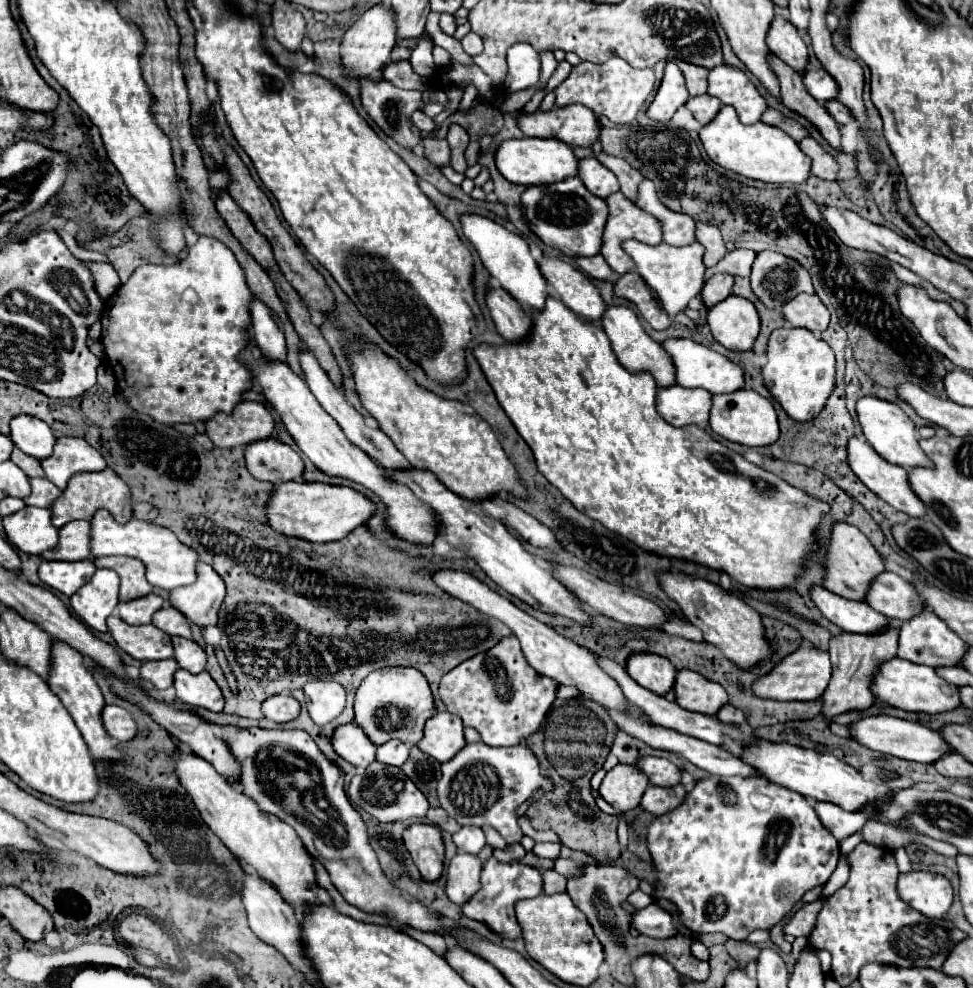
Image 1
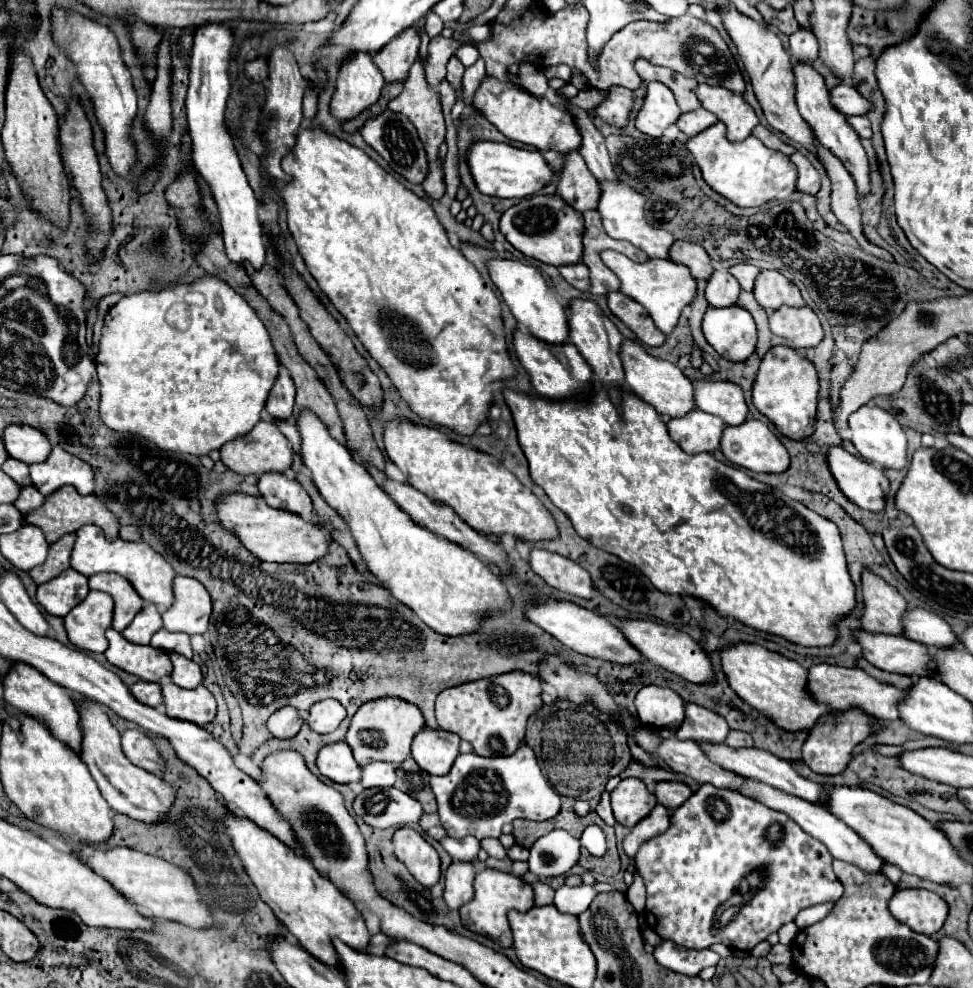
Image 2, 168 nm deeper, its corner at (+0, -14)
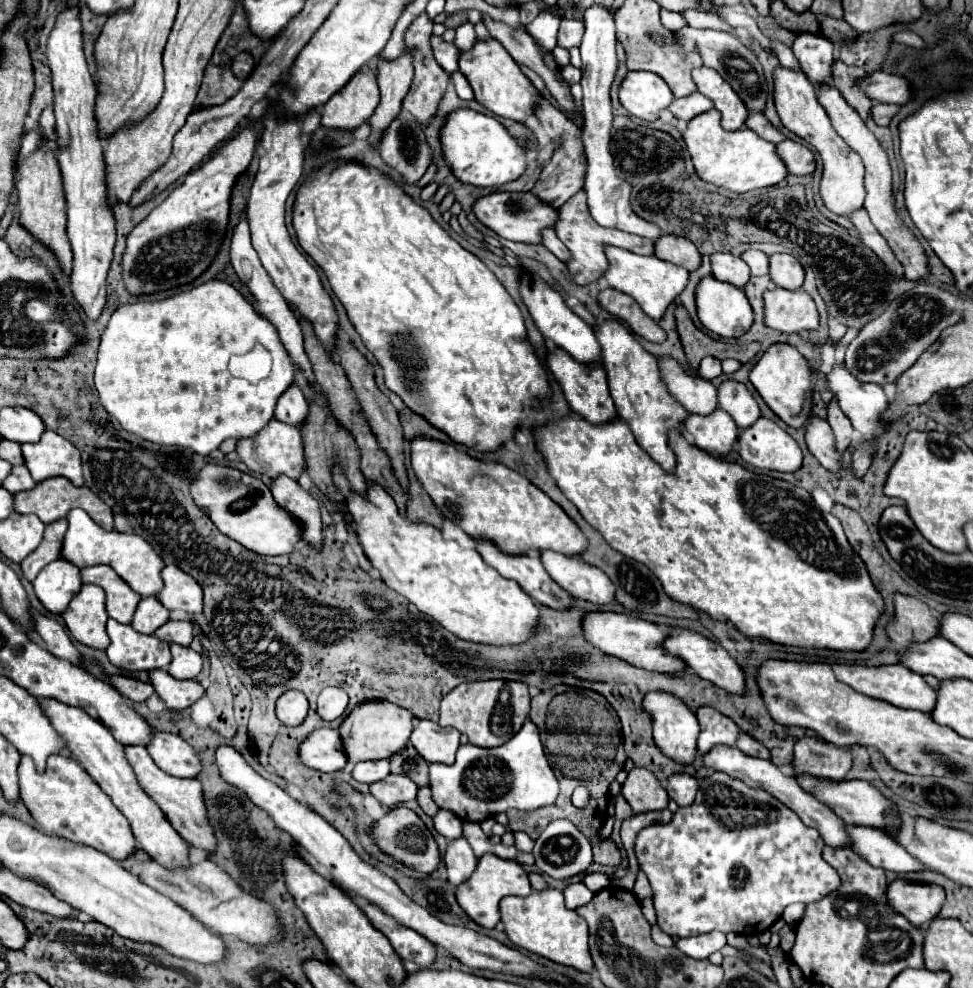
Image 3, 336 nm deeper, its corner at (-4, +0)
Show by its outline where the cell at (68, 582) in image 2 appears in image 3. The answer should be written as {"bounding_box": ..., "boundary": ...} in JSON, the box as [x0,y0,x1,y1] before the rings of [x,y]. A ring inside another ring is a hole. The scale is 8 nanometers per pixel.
{"bounding_box":[33,558,81,614],"boundary":[[[62,558],[45,566],[43,572],[33,580],[37,598],[53,614],[61,614],[81,586],[80,569]]]}

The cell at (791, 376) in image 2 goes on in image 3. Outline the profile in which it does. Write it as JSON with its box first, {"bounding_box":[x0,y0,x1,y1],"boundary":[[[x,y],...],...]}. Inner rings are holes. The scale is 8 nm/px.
{"bounding_box":[749,342,813,428],"boundary":[[[777,342],[767,348],[761,360],[749,374],[751,384],[761,394],[765,404],[791,428],[803,428],[811,418],[813,390],[811,390],[811,368],[807,360],[799,354],[799,350],[787,342]]]}

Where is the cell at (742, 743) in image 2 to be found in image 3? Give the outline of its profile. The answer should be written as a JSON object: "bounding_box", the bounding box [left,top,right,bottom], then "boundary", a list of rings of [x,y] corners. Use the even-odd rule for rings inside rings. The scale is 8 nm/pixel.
{"bounding_box":[737,732,769,758],"boundary":[[[739,732],[739,738],[737,738],[737,748],[751,754],[751,756],[759,756],[759,758],[769,758],[769,750],[751,734],[747,732]]]}

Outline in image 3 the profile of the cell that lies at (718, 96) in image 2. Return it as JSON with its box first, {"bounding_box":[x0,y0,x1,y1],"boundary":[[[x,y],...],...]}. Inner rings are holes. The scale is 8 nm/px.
{"bounding_box":[693,66,749,130],"boundary":[[[703,66],[693,72],[693,80],[697,84],[697,90],[713,100],[715,108],[721,112],[721,126],[725,130],[739,130],[745,126],[745,120],[749,118],[749,108],[745,102],[735,94],[735,90],[711,68]]]}

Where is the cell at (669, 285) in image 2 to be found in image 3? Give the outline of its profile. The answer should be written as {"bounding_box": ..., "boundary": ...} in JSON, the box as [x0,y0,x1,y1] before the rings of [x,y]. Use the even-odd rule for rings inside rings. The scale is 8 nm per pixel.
{"bounding_box":[605,244,689,322],"boundary":[[[609,244],[605,246],[605,254],[609,260],[609,268],[605,272],[609,286],[633,296],[639,302],[639,306],[643,308],[643,312],[647,316],[651,316],[655,322],[659,322],[663,318],[667,306],[685,290],[685,286],[689,282],[687,268],[677,266],[677,264],[667,262],[667,260],[661,260],[655,254],[639,256],[631,250],[625,250],[619,246],[609,246]]]}

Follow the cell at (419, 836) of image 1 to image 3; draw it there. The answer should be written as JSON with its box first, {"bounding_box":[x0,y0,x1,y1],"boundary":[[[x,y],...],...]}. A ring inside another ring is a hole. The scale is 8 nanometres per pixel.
{"bounding_box":[373,806,441,874],"boundary":[[[397,806],[393,808],[391,812],[387,812],[373,828],[373,838],[377,842],[377,846],[381,850],[385,850],[387,854],[391,854],[395,860],[419,870],[419,872],[425,872],[425,874],[431,874],[439,862],[441,862],[441,854],[439,854],[439,846],[433,838],[433,834],[429,832],[429,828],[423,824],[423,820],[409,808],[405,806]]]}

